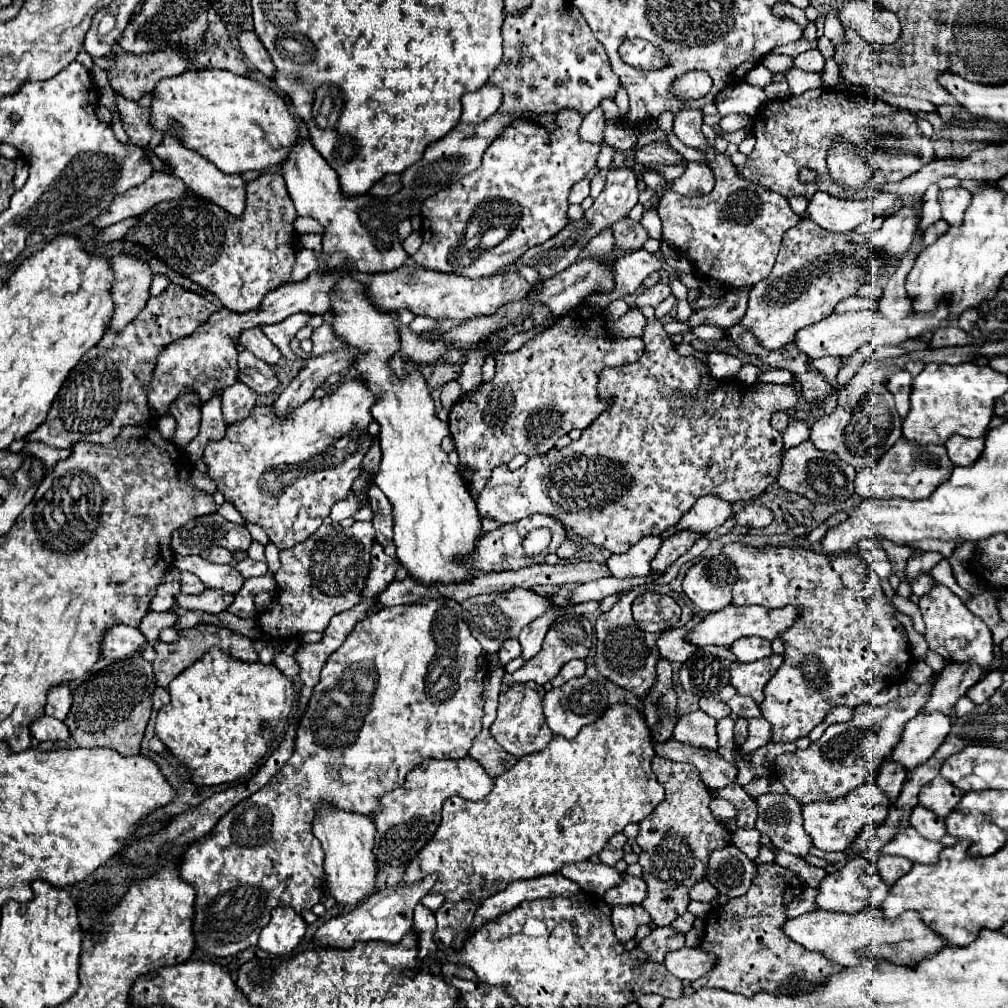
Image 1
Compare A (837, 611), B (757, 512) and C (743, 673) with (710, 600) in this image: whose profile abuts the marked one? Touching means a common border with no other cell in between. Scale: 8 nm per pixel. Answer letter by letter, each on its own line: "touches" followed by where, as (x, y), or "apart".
A: touches (736, 571)
B: apart
C: apart

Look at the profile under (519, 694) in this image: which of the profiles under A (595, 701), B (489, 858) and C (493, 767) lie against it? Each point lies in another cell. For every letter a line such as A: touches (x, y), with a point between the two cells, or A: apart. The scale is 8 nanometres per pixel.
A: touches (544, 716)
B: touches (537, 751)
C: touches (500, 744)

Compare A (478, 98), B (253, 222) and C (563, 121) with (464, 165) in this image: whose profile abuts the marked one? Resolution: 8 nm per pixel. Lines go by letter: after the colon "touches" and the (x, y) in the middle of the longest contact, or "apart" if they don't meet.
A: touches (477, 124)
B: touches (289, 193)
C: touches (472, 170)

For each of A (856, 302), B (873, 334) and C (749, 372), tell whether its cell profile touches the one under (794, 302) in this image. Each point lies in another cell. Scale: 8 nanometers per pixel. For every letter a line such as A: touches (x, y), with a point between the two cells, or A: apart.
A: touches (840, 300)
B: touches (810, 324)
C: apart

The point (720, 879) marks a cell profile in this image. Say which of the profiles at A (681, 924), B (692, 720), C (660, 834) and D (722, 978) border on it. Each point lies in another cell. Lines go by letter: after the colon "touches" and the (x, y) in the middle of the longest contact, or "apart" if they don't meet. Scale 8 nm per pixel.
A: apart
B: apart
C: touches (710, 856)
D: touches (749, 887)

